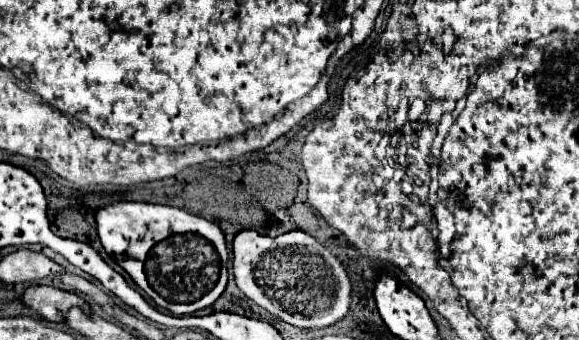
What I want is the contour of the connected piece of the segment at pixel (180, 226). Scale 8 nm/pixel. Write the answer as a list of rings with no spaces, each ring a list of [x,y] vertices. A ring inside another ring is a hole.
[[[127,200],[97,208],[95,222],[103,248],[159,308],[175,316],[189,316],[223,294],[229,256],[225,236],[215,222],[181,208]]]

